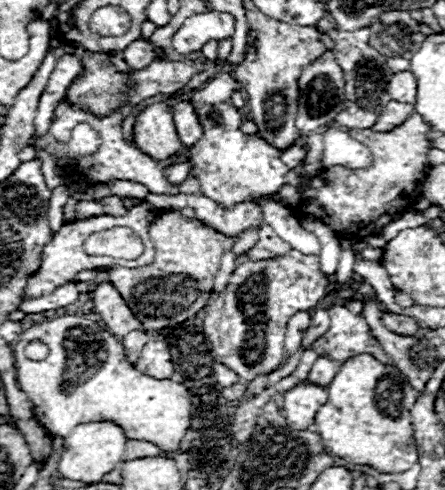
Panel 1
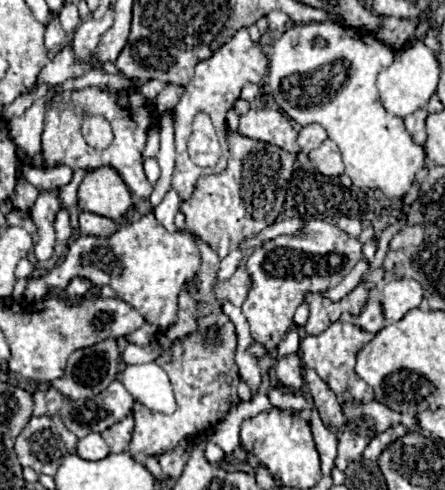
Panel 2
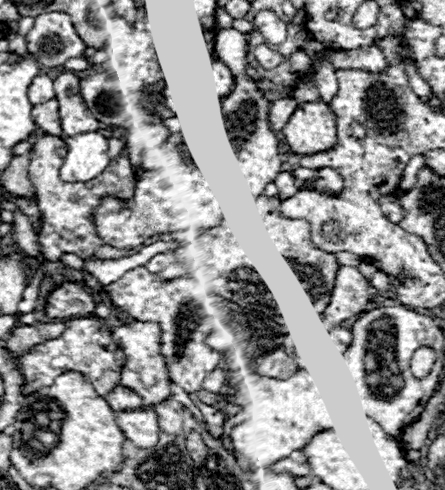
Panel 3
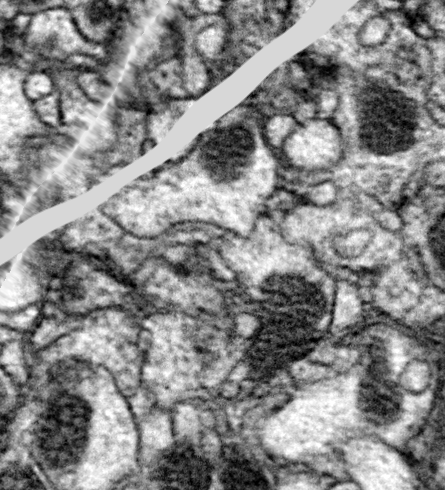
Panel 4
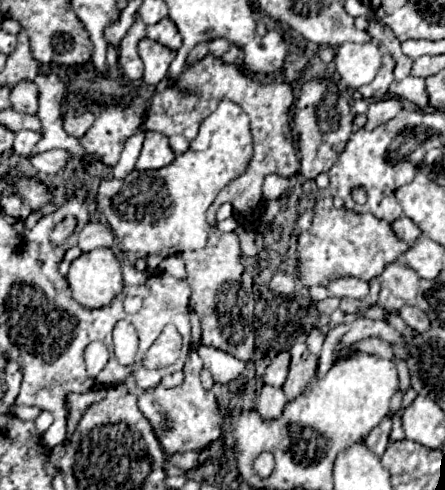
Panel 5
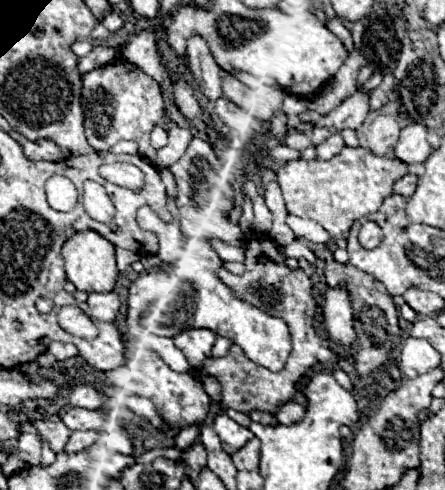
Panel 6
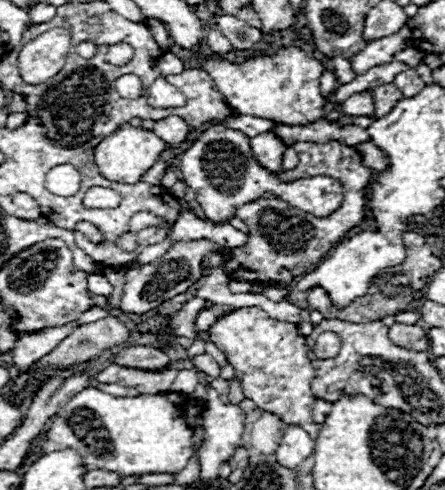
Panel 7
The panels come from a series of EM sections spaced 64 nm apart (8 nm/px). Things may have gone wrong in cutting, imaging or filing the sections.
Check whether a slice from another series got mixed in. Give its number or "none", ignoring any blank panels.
none

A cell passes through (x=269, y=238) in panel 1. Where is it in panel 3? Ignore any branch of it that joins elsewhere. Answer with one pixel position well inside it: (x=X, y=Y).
(x=165, y=265)

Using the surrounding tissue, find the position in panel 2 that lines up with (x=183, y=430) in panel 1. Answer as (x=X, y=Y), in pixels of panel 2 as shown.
(x=399, y=178)

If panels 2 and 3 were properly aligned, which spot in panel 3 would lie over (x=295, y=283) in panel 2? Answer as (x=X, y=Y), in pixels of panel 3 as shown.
(x=162, y=321)

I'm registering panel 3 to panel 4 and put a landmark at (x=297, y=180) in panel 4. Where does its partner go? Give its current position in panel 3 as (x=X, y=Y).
(x=298, y=165)

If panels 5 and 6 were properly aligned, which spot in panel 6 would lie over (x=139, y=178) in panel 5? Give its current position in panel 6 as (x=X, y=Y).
(x=172, y=330)

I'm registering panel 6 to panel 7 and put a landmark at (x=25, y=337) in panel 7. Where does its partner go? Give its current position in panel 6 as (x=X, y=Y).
(x=138, y=51)

